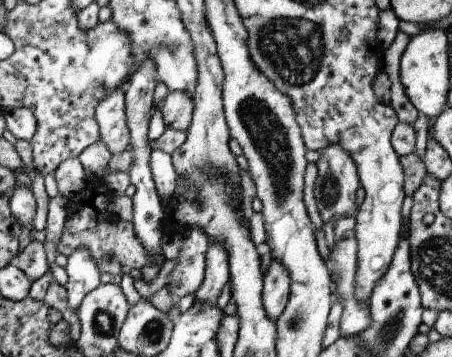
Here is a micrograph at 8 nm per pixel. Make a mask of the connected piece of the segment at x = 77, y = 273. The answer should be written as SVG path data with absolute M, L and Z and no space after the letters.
M80 247L71 255L65 269L69 274L69 281L65 285L68 291L68 302L83 304L85 298L102 285L103 270L87 247Z

